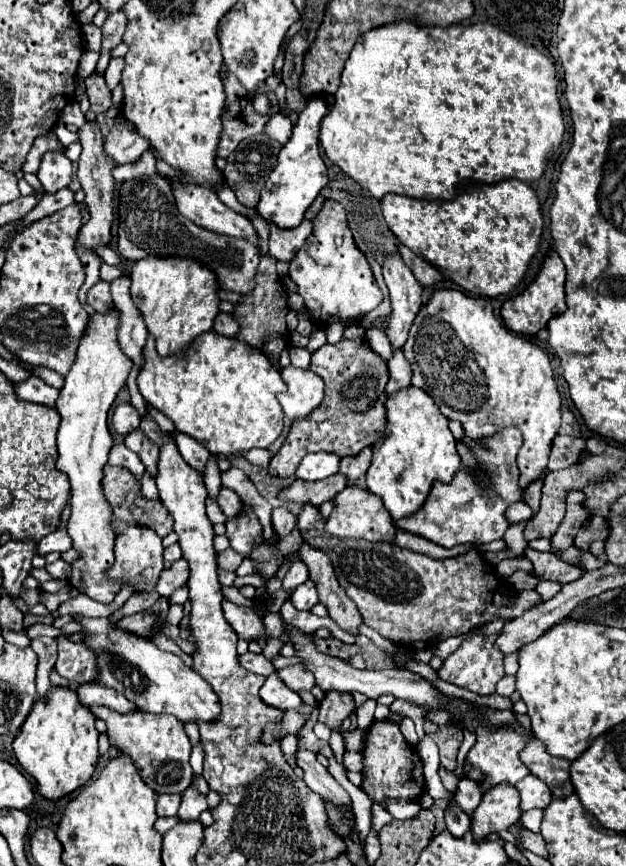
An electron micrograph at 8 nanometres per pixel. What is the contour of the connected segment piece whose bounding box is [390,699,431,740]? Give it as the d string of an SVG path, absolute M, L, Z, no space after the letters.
M395 699L395 701L390 706L390 711L392 713L396 713L403 717L409 717L412 719L415 724L415 729L419 739L423 739L425 736L423 729L424 717L428 712L431 711L430 709L406 702L402 699Z

